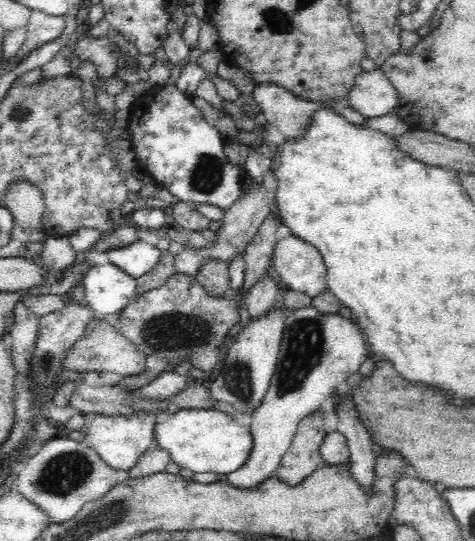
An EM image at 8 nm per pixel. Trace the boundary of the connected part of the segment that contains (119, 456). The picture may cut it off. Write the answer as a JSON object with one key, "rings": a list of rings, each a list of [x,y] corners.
{"rings":[[[143,409],[130,412],[128,416],[93,415],[82,443],[92,447],[112,468],[128,470],[135,465],[148,448],[154,445],[153,430],[157,414],[158,412],[146,412]]]}

